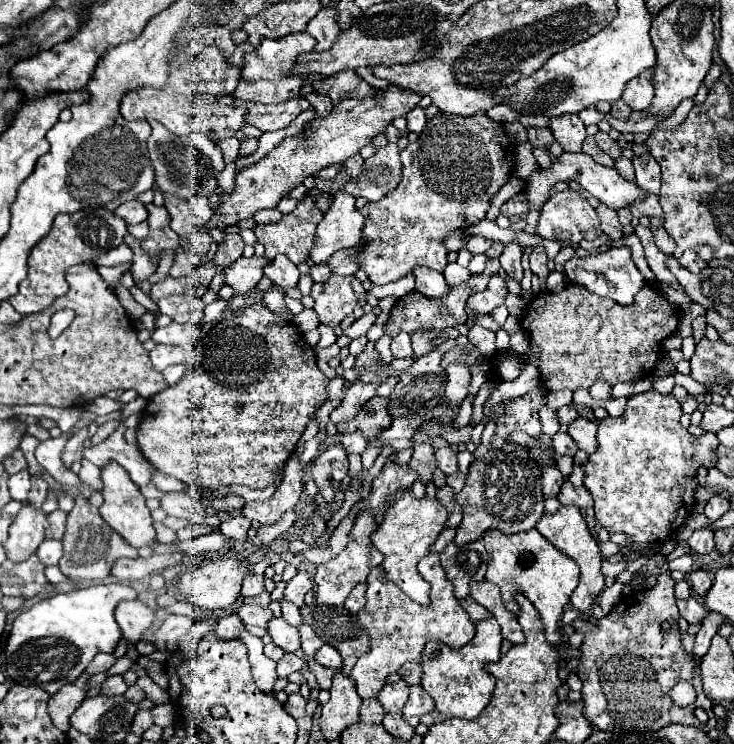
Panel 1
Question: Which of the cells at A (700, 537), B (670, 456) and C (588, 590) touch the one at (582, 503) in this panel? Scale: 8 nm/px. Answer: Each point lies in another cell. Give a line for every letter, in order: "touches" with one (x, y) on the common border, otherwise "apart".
A: apart
B: touches (592, 500)
C: touches (584, 520)

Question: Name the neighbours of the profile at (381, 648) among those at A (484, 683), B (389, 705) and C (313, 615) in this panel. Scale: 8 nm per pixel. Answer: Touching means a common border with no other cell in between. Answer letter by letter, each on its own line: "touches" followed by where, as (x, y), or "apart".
A: touches (448, 644)
B: touches (380, 690)
C: touches (369, 641)

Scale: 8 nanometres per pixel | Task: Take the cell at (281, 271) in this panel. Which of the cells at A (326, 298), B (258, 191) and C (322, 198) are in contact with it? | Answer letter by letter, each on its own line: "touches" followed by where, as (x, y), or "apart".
A: apart
B: apart
C: apart

